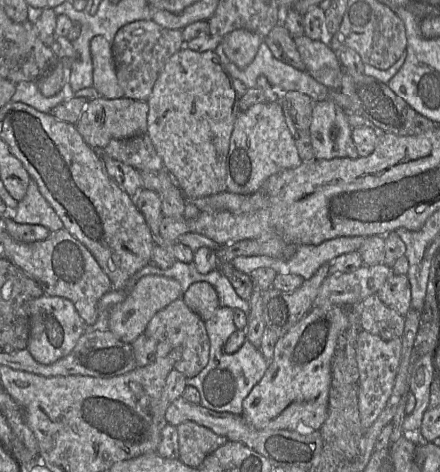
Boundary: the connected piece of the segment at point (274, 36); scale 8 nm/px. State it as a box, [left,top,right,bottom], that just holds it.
[264,22,306,71]

